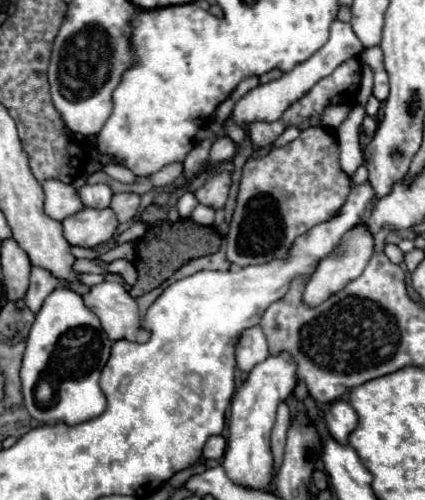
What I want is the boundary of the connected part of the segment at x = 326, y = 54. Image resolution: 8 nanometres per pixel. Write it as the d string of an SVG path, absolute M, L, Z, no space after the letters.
M335 20L333 26L331 26L331 34L329 34L329 40L303 64L297 64L291 72L285 72L279 80L273 80L269 84L261 84L253 90L249 90L233 108L231 112L231 118L235 124L243 126L243 124L251 124L255 120L265 120L265 122L273 122L277 120L291 102L299 100L309 88L313 88L321 78L329 76L339 64L343 64L345 60L353 58L353 56L359 56L363 52L363 44L361 40L355 36L351 24L347 22L339 22Z

